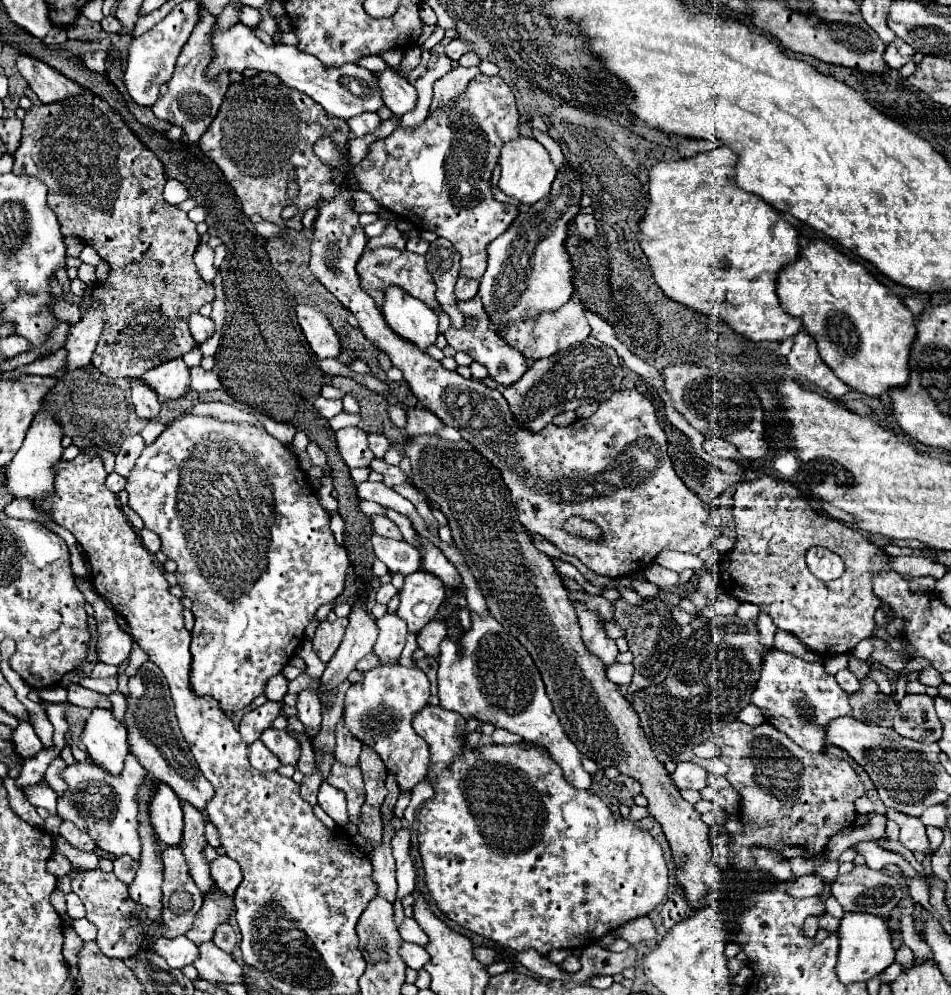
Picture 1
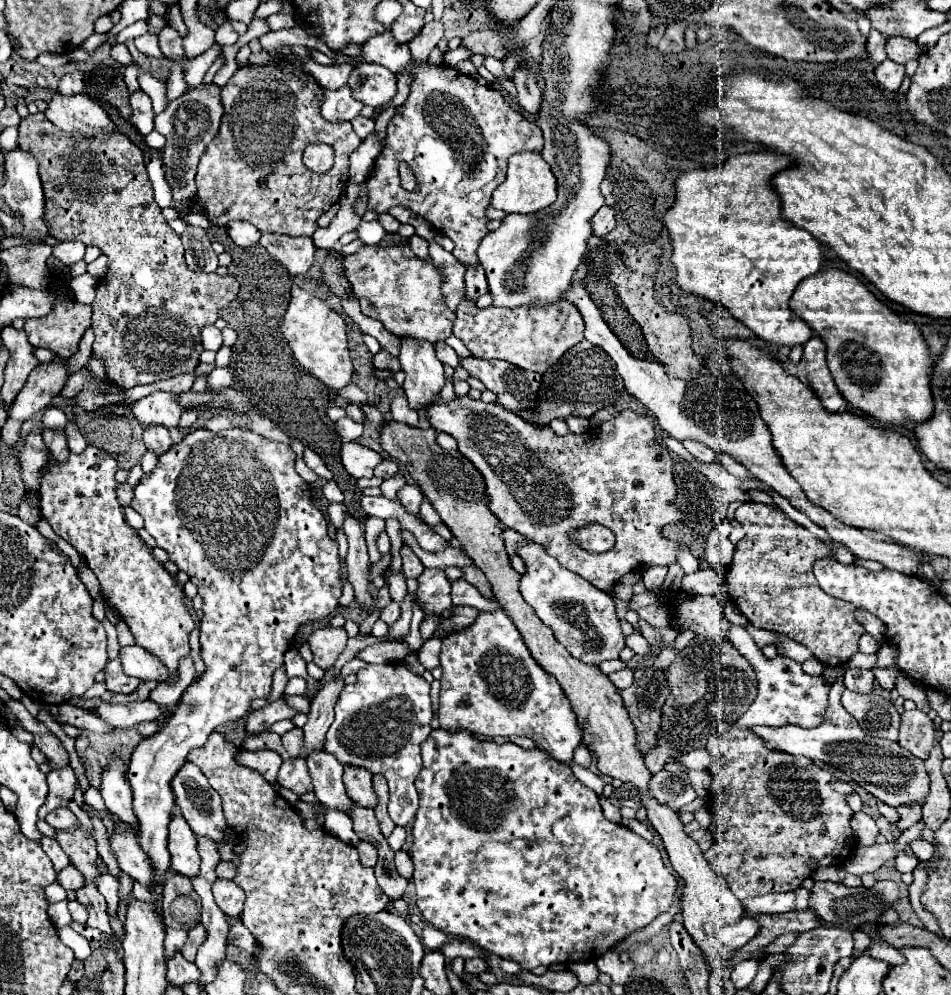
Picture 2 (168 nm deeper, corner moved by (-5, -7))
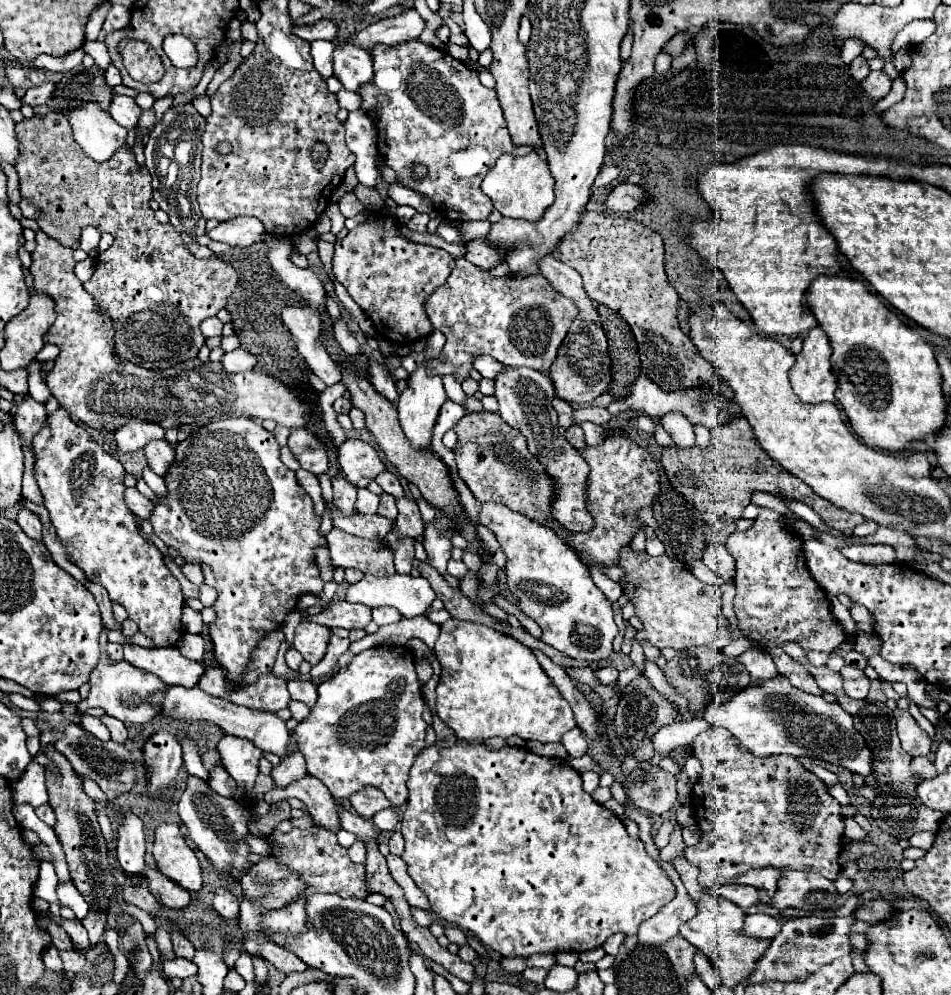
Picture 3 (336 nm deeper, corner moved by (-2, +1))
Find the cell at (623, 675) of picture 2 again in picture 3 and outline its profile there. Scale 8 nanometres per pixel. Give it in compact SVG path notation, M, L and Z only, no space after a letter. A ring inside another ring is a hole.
M597 668L595 670L595 676L597 680L603 684L603 686L613 686L617 688L617 670L615 668Z

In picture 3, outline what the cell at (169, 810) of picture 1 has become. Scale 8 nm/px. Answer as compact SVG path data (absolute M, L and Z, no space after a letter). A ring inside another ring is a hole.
M159 824L155 830L153 858L157 868L191 894L201 890L201 866L195 852L185 844L177 824Z

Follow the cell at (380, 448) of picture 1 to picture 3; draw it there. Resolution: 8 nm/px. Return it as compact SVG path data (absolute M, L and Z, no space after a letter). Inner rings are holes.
M381 472L381 476L377 476L377 480L375 480L387 494L391 494L395 500L399 500L399 498L403 498L405 496L405 492L403 492L403 488L401 488L401 484L399 484L399 478L395 476L395 474L391 474L391 472Z

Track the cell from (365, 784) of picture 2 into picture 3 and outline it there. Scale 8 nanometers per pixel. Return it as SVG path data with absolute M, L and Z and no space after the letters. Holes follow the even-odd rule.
M365 788L365 792L357 792L357 796L349 798L349 802L355 808L355 812L363 818L373 818L379 810L391 806L387 796L377 788Z

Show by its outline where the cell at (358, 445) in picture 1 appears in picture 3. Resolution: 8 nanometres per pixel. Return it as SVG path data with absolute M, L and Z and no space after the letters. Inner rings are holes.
M345 440L339 446L337 462L345 480L355 484L357 488L367 488L367 484L385 470L385 464L381 462L377 450L361 440Z

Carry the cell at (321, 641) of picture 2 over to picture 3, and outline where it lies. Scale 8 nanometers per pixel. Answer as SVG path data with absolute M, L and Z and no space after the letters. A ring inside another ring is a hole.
M301 622L295 630L293 648L303 656L303 660L315 666L325 654L329 636L331 636L331 630L327 626L313 624L313 622Z

